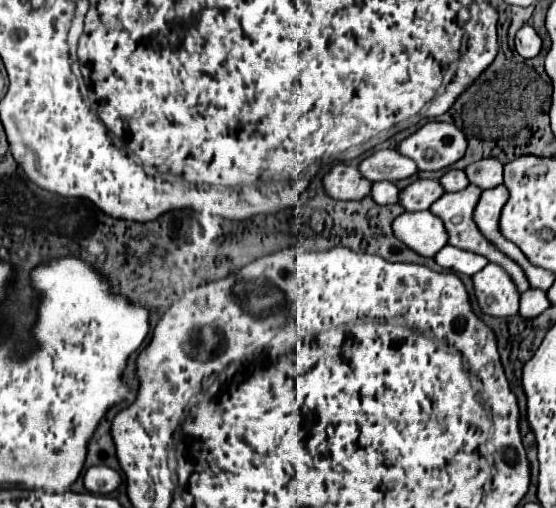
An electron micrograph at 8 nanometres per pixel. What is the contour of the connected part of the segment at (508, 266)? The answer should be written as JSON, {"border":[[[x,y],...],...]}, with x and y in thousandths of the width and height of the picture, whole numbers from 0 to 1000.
{"border":[[[844,362],[840,374],[829,374],[829,378],[800,378],[797,390],[790,390],[790,398],[782,398],[782,406],[775,406],[775,417],[779,417],[782,425],[790,425],[790,429],[800,437],[800,449],[804,449],[804,457],[808,457],[808,480],[815,480],[815,484],[822,484],[822,488],[833,488],[833,492],[844,492],[844,496],[858,496],[858,500],[872,504],[879,516],[905,524],[905,528],[919,539],[919,547],[926,547],[926,559],[933,563],[933,575],[944,575],[944,571],[955,567],[955,563],[951,563],[951,551],[948,551],[948,543],[944,543],[944,535],[941,535],[923,512],[915,512],[894,484],[887,484],[887,480],[865,461],[865,453],[858,449],[858,441],[851,437],[851,413],[854,413],[854,406],[858,406],[858,398],[862,398],[862,390],[865,390],[865,378],[869,378],[869,374],[865,374],[862,366],[851,366],[851,362]]]}

